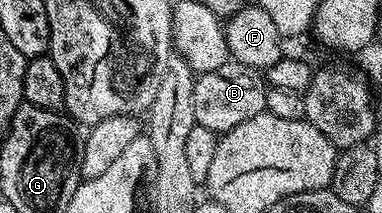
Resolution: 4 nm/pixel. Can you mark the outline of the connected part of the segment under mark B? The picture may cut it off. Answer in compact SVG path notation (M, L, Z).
M228 62L217 70L200 72L196 75L193 86L193 118L197 124L205 126L205 130L213 130L216 134L233 130L233 126L241 126L241 122L249 122L249 118L265 111L268 87L269 85L261 75L260 69L251 68L248 64Z

